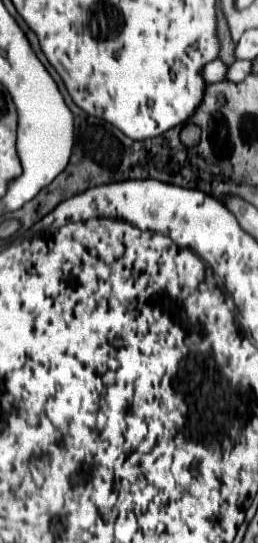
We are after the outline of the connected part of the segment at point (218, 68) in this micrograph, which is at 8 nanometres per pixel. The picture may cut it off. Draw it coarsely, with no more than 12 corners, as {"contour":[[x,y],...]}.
{"contour":[[212,60],[200,70],[206,84],[222,82],[226,64]]}

